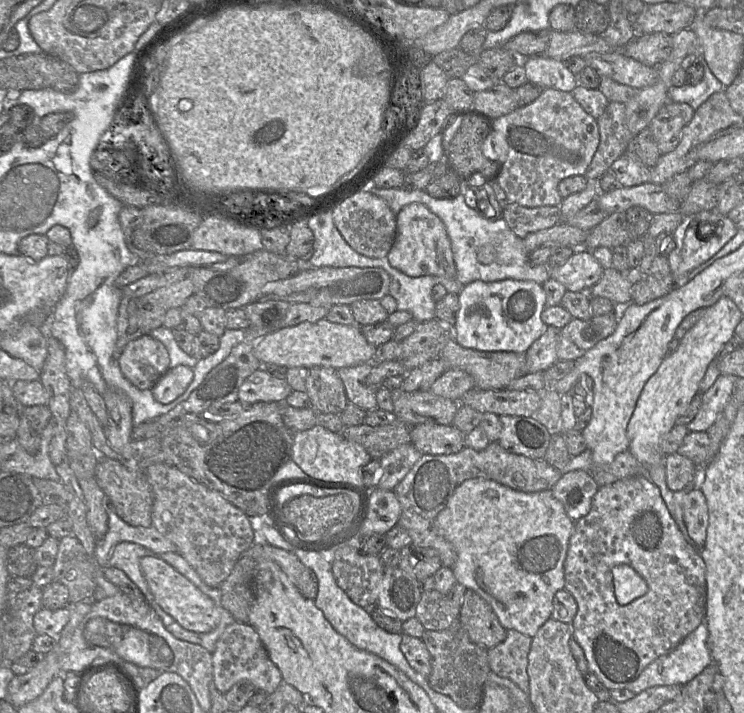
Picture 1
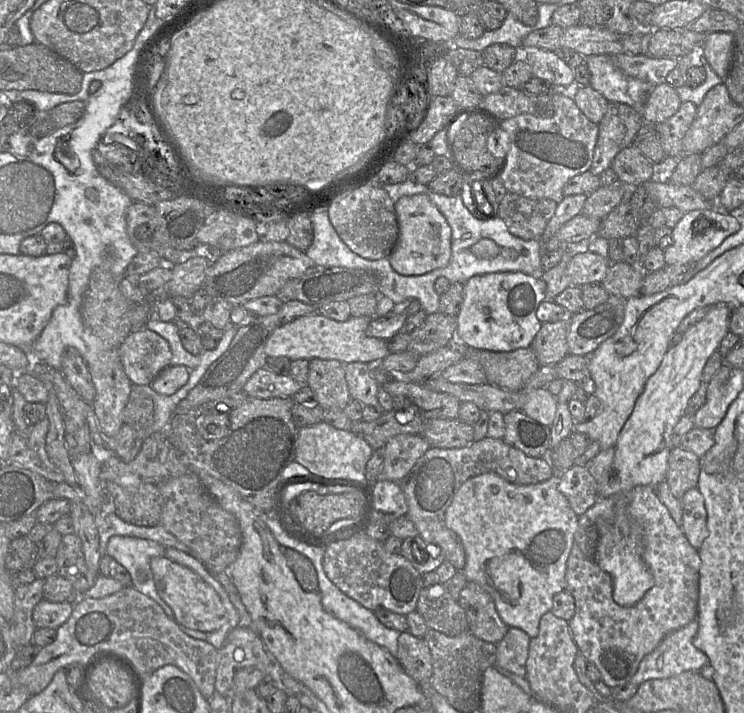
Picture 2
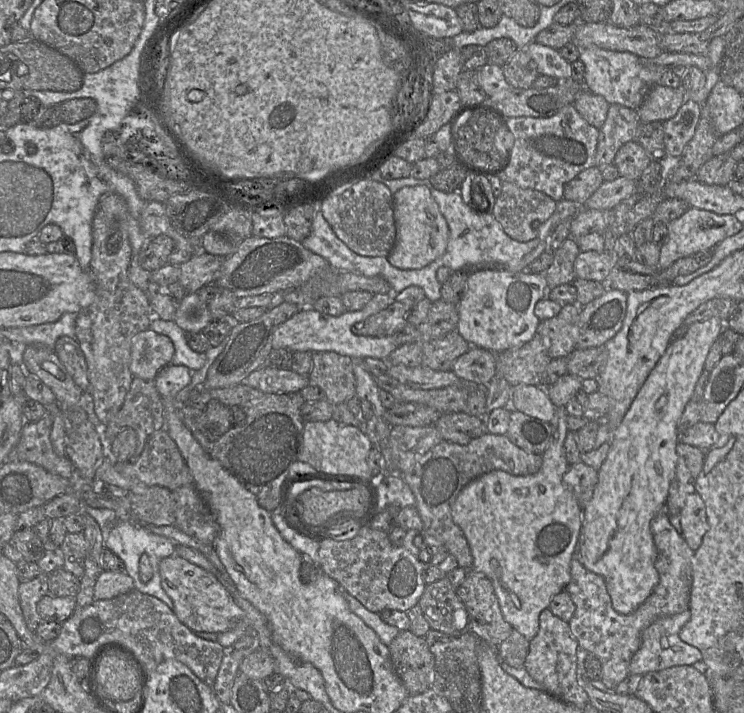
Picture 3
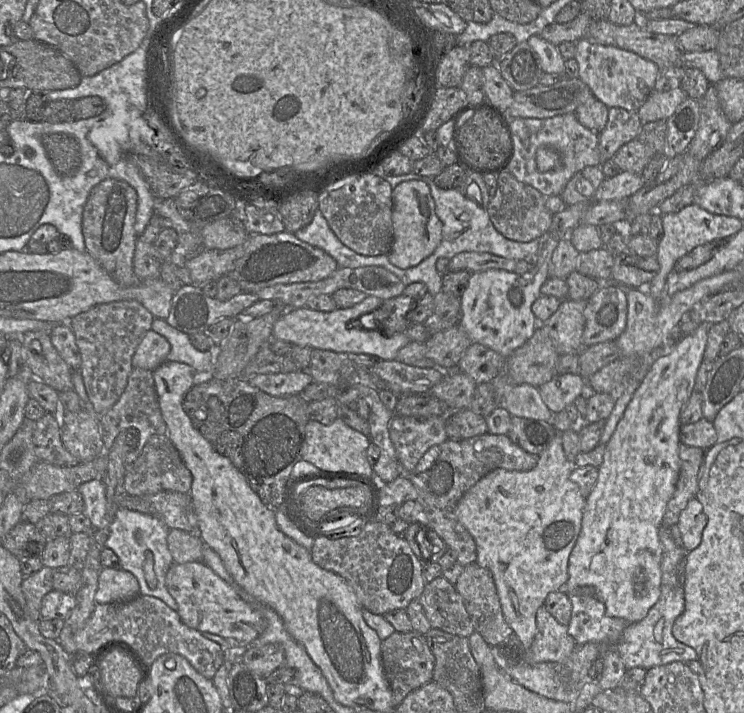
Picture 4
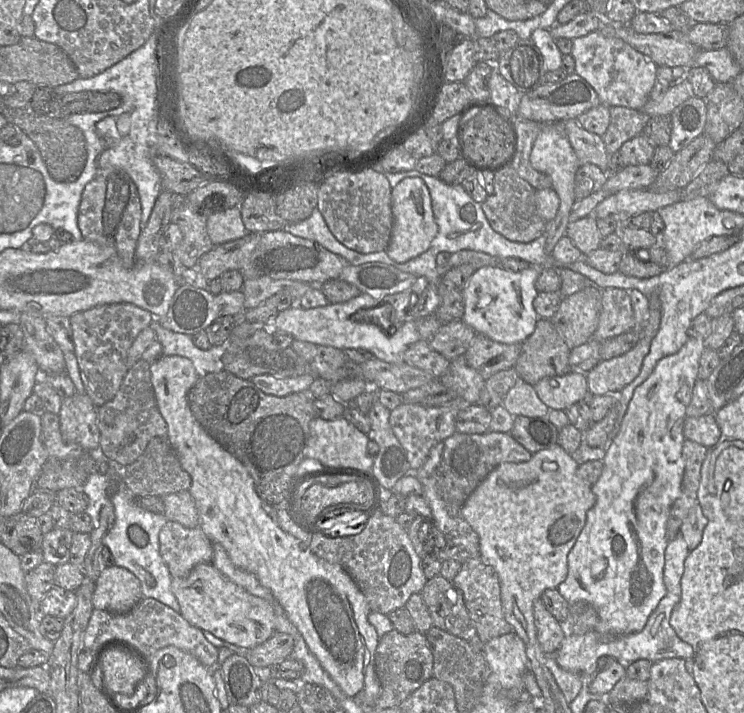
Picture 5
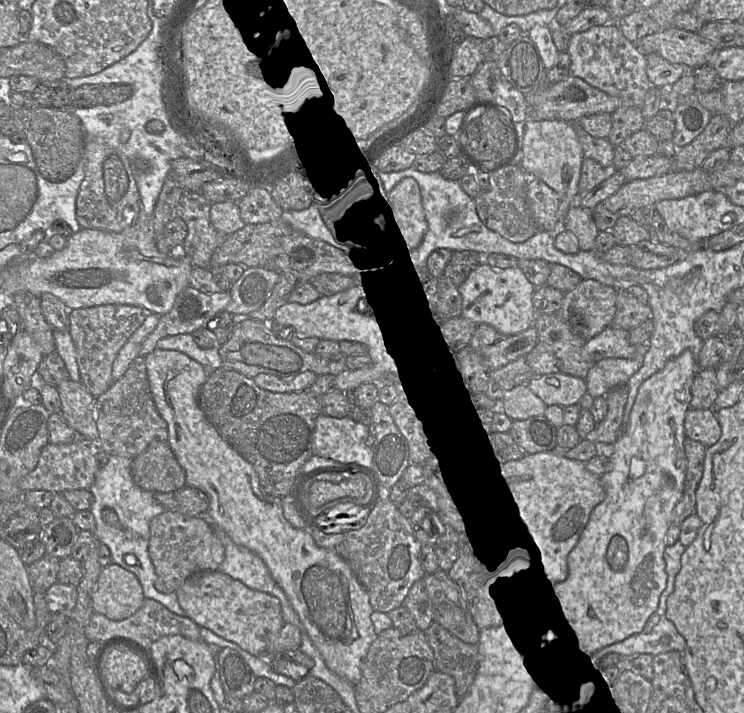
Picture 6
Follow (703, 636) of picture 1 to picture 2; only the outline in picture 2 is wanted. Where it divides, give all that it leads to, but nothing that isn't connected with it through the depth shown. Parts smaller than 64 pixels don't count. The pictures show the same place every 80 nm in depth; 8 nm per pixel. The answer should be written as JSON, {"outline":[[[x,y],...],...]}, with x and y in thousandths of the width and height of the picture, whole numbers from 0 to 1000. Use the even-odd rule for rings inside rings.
{"outline":[[[931,870],[922,878],[898,889],[887,903],[891,905],[891,917],[878,930],[886,937],[883,941],[868,941],[858,950],[853,961],[859,962],[876,952],[895,952],[918,942],[940,942],[953,933],[948,916],[931,905],[931,895],[938,886],[938,871]]]}

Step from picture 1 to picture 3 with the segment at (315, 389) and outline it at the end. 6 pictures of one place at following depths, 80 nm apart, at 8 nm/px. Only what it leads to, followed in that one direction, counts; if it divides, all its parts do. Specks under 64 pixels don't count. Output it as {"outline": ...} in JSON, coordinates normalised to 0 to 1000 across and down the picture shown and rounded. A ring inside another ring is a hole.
{"outline":[[[421,494],[415,539],[431,544],[446,568],[477,555],[477,530],[472,502],[452,494]]]}

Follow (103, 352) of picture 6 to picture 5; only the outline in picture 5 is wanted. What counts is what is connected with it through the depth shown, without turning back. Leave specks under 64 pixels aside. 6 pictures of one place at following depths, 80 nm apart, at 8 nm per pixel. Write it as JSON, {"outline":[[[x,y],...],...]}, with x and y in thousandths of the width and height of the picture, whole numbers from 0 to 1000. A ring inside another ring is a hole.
{"outline":[[[177,425],[129,429],[94,443],[97,473],[114,551],[132,572],[157,553],[173,516],[171,496],[185,468],[208,450],[199,435]]]}

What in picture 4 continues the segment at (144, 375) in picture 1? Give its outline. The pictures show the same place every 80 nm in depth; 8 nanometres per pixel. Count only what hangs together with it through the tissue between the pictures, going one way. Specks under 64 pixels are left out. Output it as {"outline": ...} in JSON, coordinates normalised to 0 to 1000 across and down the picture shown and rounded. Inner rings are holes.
{"outline":[[[200,463],[184,485],[177,502],[177,513],[207,520],[224,506],[228,491],[230,484],[220,471]]]}

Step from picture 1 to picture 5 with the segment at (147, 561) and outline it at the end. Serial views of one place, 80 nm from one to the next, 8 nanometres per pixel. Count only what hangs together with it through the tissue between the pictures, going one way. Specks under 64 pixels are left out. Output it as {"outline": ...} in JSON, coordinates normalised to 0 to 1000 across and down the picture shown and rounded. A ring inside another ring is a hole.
{"outline":[[[284,790],[266,791],[250,808],[231,811],[230,827],[249,870],[317,906],[339,910],[370,888],[366,849],[310,815]]]}

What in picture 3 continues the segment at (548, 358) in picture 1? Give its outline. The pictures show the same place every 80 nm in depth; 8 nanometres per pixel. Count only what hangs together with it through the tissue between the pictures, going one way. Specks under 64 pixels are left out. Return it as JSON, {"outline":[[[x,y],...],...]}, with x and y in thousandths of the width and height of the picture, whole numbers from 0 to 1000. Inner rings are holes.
{"outline":[[[776,426],[757,428],[750,442],[726,450],[723,470],[730,475],[741,504],[762,501],[774,488],[776,459],[781,431]]]}

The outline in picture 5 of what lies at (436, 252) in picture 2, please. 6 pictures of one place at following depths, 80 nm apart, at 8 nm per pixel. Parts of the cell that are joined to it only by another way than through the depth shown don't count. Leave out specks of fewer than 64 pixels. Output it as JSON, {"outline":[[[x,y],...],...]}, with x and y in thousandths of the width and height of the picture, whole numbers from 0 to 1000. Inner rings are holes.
{"outline":[[[563,248],[540,251],[526,268],[528,318],[519,349],[522,359],[534,369],[544,369],[571,353],[589,325],[579,276],[571,255]]]}

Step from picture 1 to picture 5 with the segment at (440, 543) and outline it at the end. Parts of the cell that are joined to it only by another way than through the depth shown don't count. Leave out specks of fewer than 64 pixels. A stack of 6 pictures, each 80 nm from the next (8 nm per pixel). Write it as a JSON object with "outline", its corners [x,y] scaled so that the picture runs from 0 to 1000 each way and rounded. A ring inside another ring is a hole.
{"outline":[[[656,604],[649,609],[624,609],[612,606],[605,613],[582,626],[567,655],[554,661],[569,682],[567,696],[579,714],[582,729],[598,750],[599,762],[608,760],[616,769],[616,785],[620,790],[645,781],[644,752],[621,722],[621,711],[626,700],[669,652],[679,648],[708,648],[714,641],[715,637],[698,623],[685,607]]]}

